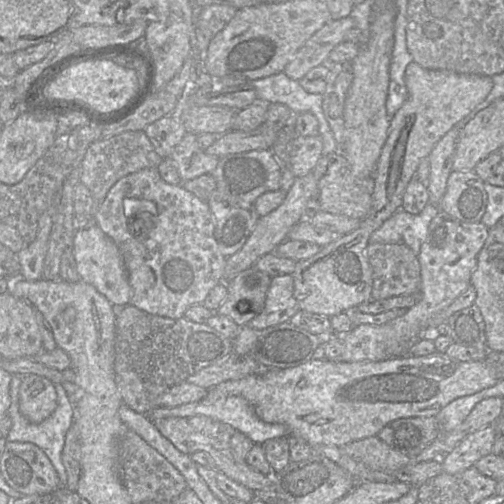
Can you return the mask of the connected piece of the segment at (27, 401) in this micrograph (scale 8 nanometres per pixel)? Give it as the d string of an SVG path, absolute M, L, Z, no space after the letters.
M25 375L19 392L19 411L33 424L47 419L57 407L57 393L54 383L46 377Z

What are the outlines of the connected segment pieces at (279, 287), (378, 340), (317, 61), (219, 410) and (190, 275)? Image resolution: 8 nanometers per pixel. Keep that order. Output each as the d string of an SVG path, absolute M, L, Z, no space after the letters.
M292 275L276 276L271 279L262 312L247 325L251 328L262 330L289 322L290 318L299 310L299 305L294 297Z
M439 211L430 222L427 238L418 254L421 286L417 302L405 314L392 321L380 326L359 325L343 335L344 352L337 361L379 362L393 356L410 355L409 348L422 338L429 318L446 309L471 285L471 276L489 231L490 228L481 222L462 222Z
M350 16L331 20L306 41L283 72L290 79L301 80L310 69L327 63L329 53L345 41L347 31L354 27Z
M229 396L218 400L213 404L205 404L203 402L187 403L174 408L157 407L149 411L146 417L152 422L162 418L180 417L189 418L194 416L206 416L217 421L229 424L236 431L245 434L254 444L263 444L268 440L276 438L289 437L290 432L283 424L266 423L262 421L255 413L253 406L241 396Z
M157 167L146 168L119 179L95 213L94 221L119 248L133 291L129 304L140 310L179 319L189 307L202 304L218 283L223 283L226 257L220 252L214 236L214 219L209 205L181 185L163 181Z

